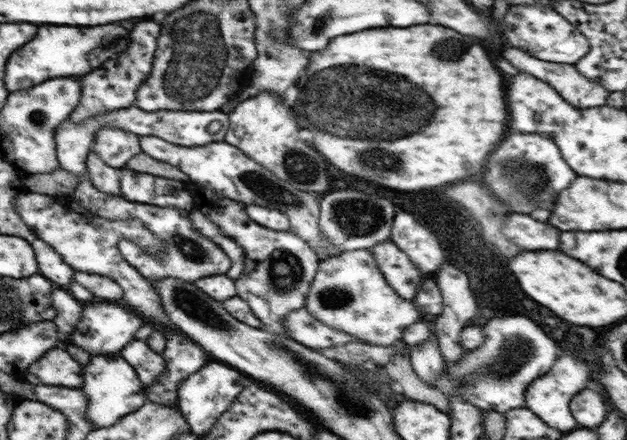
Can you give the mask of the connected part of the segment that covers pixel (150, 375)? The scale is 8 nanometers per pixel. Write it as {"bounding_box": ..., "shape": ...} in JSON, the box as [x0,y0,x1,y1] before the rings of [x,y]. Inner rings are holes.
{"bounding_box":[120,339,167,386],"shape":[[[136,339],[128,343],[120,351],[120,356],[132,365],[145,386],[164,377],[164,373],[167,371],[166,360],[161,353],[152,351],[147,345],[147,341]]]}

